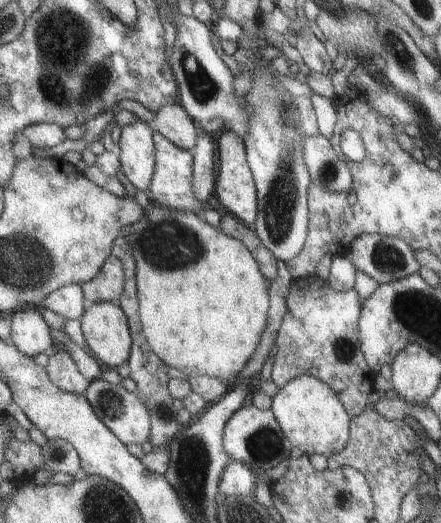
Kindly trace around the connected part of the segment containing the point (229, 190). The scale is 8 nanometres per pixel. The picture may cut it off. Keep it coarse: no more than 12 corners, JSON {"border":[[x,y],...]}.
{"border":[[223,129],[215,180],[222,212],[252,228],[257,188],[243,139]]}

